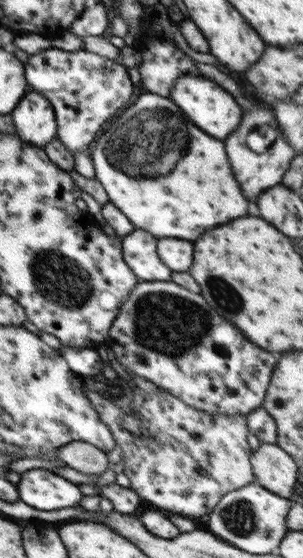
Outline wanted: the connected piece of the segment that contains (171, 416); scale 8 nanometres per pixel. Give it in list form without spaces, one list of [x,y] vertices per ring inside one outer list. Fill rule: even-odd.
[[[84,383],[83,395],[91,401],[101,423],[109,427],[115,443],[121,449],[123,458],[120,462],[133,492],[161,508],[166,514],[177,513],[182,517],[195,518],[208,516],[224,494],[239,490],[256,480],[250,461],[252,450],[247,439],[249,429],[246,416],[211,416],[188,406],[169,392],[158,389],[155,392],[145,392],[141,388],[133,388],[131,392],[127,392],[127,398],[125,394],[105,398],[97,392],[91,392]]]

